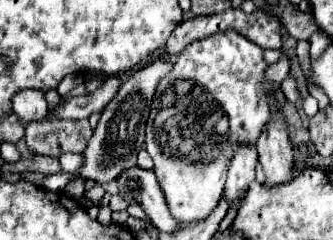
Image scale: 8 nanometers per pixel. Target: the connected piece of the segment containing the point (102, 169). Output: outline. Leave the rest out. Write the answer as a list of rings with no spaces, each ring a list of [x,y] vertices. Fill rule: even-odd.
[[[157,59],[151,65],[131,73],[127,77],[127,81],[121,85],[119,93],[115,95],[115,99],[101,111],[101,119],[93,131],[93,137],[89,139],[89,145],[83,151],[85,157],[85,165],[81,165],[81,169],[77,169],[77,173],[55,173],[55,175],[47,175],[43,181],[43,187],[53,191],[53,193],[61,193],[73,179],[93,179],[97,183],[109,183],[115,181],[121,173],[125,173],[125,169],[133,169],[137,167],[137,153],[143,147],[145,141],[145,121],[149,117],[149,107],[153,101],[153,93],[155,87],[159,83],[161,77],[165,77],[165,73],[169,73],[171,69],[171,61],[165,59]]]

